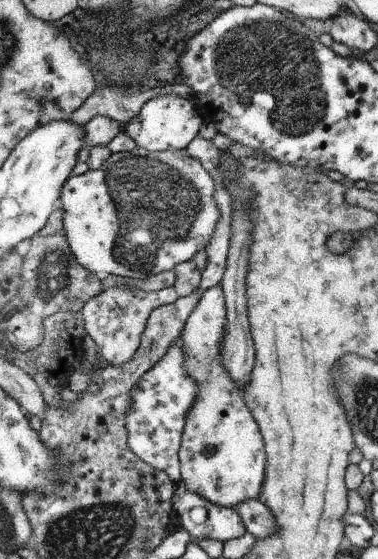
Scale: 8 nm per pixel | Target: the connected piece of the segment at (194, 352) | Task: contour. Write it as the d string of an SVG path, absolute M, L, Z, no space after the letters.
M221 285L212 286L200 298L197 306L186 320L181 333L181 346L185 355L185 370L196 385L197 397L186 416L182 435L179 437L179 460L182 469L182 483L189 491L205 497L213 504L234 508L241 501L259 498L265 479L265 440L261 428L247 405L244 395L221 360L223 340L227 333L227 307Z

